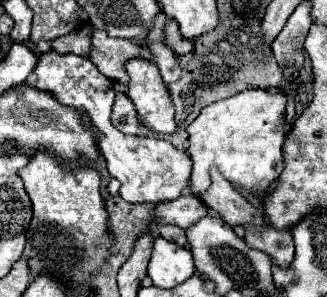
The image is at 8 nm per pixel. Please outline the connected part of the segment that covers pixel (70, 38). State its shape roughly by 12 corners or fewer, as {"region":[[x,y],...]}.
{"region":[[91,27],[51,43],[57,53],[87,57]]}

